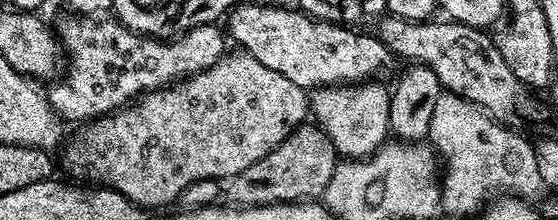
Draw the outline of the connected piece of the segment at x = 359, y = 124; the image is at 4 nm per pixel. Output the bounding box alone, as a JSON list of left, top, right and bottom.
[310,80,391,159]

